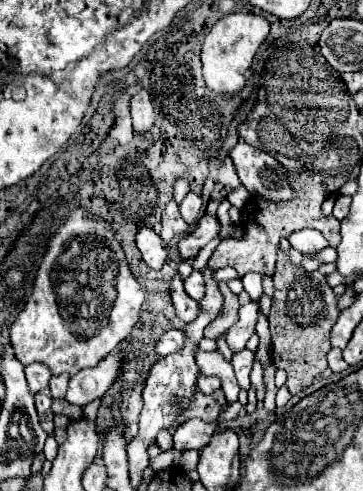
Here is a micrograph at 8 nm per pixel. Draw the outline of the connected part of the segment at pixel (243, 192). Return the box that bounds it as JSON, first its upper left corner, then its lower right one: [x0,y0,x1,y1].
[227,185,251,209]

